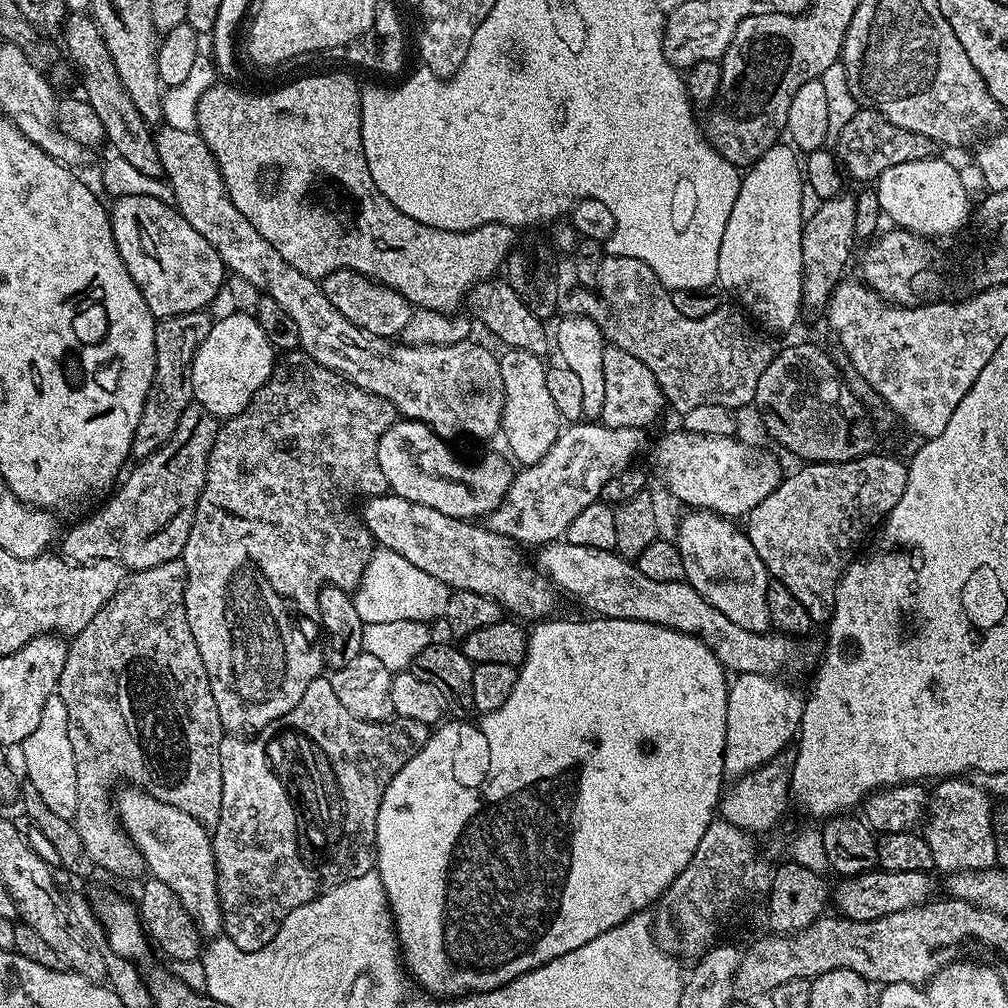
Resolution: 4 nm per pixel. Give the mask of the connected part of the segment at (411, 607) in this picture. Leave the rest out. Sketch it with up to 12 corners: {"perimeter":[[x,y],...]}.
{"perimeter":[[373,549],[352,597],[364,624],[444,616],[451,593]]}

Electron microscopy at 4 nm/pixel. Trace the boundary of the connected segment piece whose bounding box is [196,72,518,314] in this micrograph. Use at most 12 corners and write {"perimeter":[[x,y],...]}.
{"perimeter":[[210,85],[230,202],[311,280],[449,314],[517,229],[438,230],[370,178],[361,85]]}

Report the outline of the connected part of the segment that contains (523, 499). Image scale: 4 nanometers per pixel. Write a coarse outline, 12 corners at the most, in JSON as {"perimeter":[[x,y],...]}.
{"perimeter":[[572,422],[486,517],[561,539],[633,463],[645,429]]}

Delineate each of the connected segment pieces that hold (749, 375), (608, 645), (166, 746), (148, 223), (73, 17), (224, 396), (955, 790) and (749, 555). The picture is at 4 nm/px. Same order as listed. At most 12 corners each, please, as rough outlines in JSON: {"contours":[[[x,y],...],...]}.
{"contours":[[[605,255],[576,287],[669,409],[755,401],[774,348],[739,307],[678,314],[646,262]],[[545,618],[378,806],[402,963],[492,992],[655,905],[729,673]],[[183,559],[71,637],[78,838],[143,877],[127,782],[209,830],[226,733]],[[122,196],[118,254],[153,316],[207,309],[226,269],[169,201]],[[87,11],[64,17],[64,48],[107,143],[138,174],[163,177],[138,114]],[[255,315],[217,319],[192,359],[195,403],[246,410],[277,349]],[[971,779],[930,792],[922,835],[944,874],[997,867],[994,808]],[[692,510],[674,535],[684,580],[768,632],[770,579],[731,519]]]}

